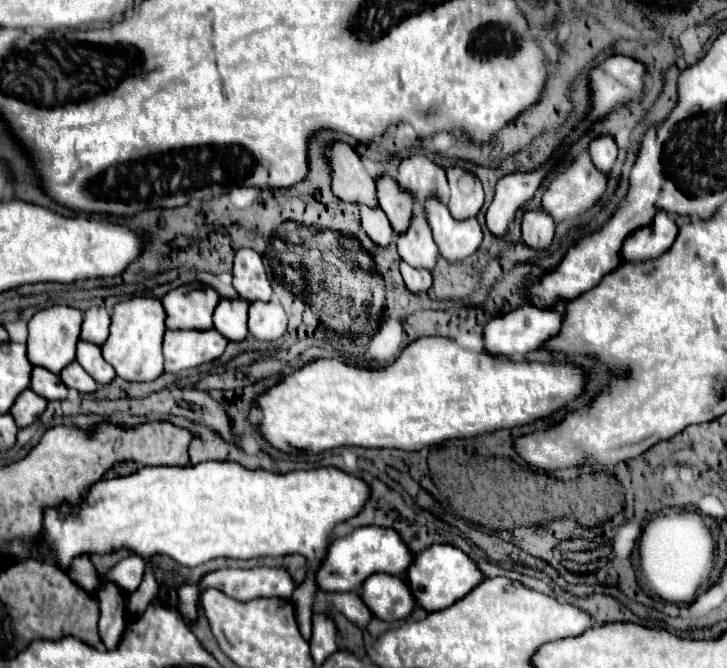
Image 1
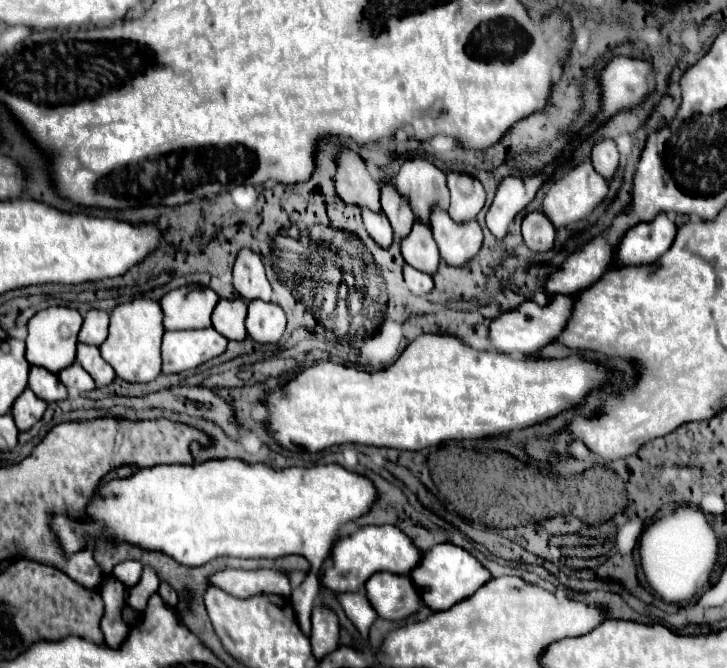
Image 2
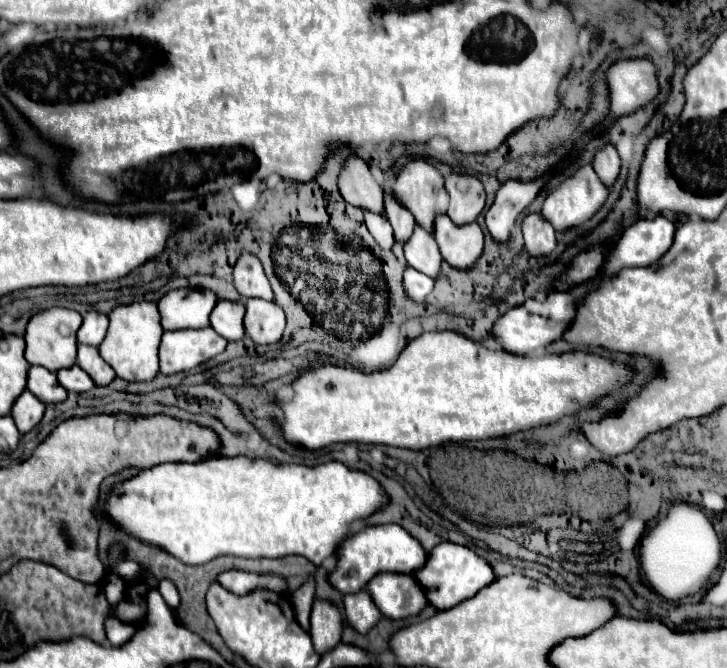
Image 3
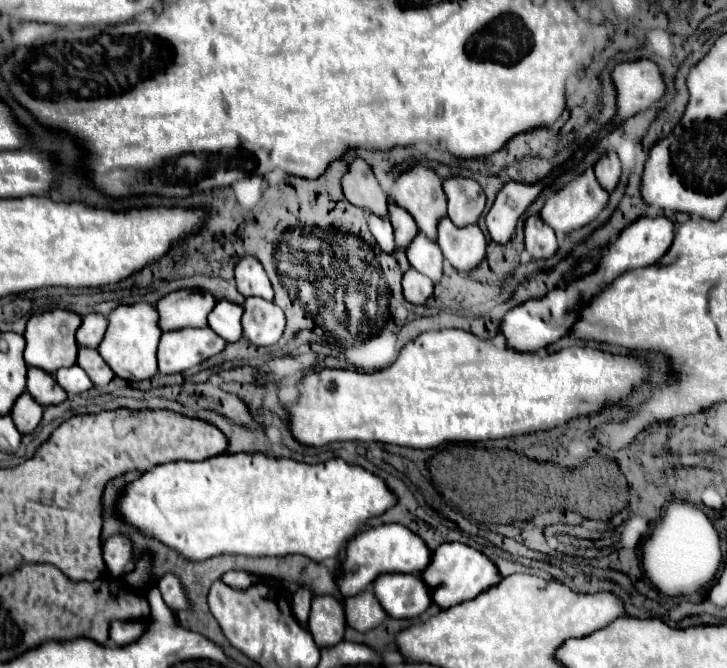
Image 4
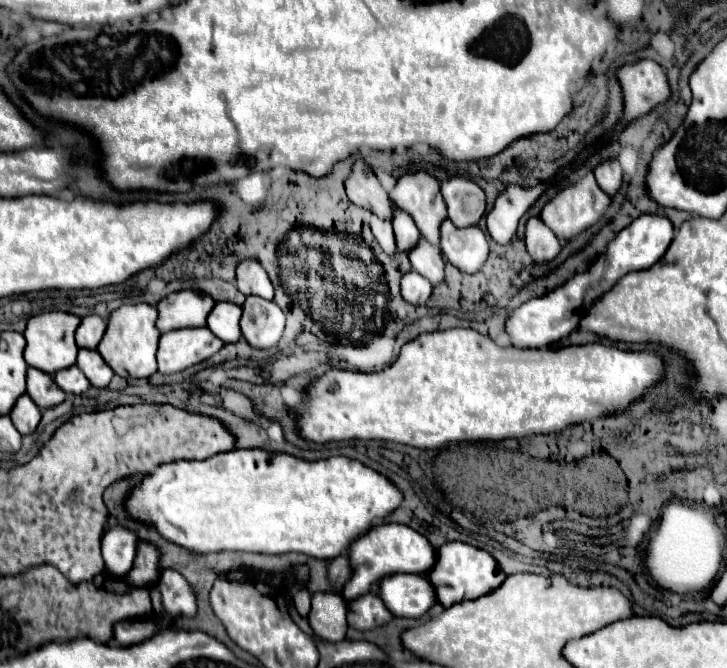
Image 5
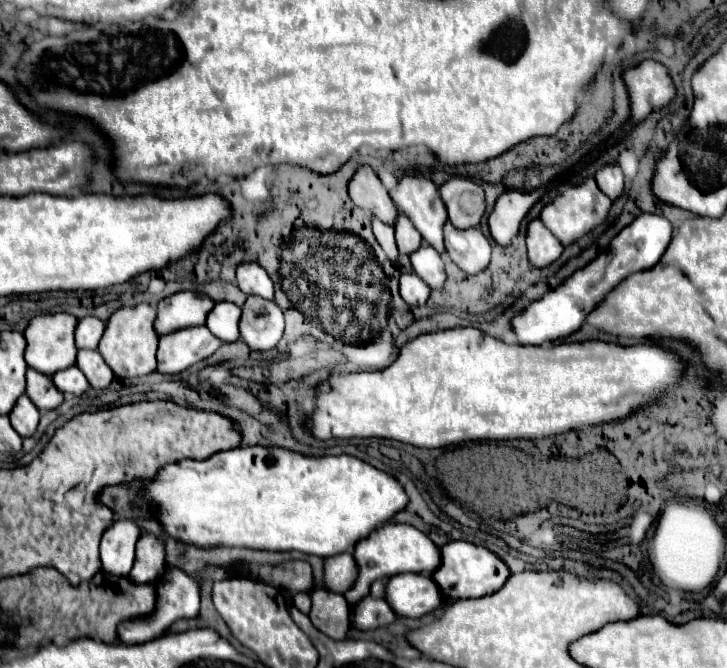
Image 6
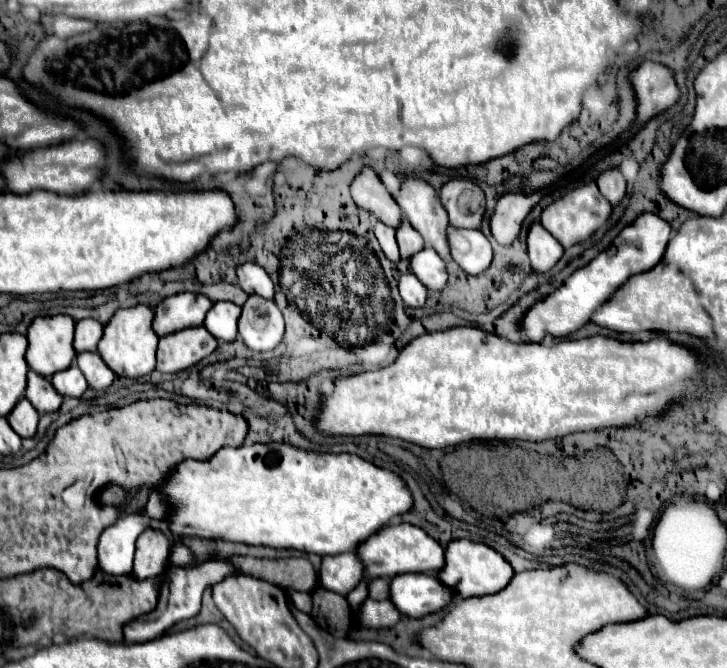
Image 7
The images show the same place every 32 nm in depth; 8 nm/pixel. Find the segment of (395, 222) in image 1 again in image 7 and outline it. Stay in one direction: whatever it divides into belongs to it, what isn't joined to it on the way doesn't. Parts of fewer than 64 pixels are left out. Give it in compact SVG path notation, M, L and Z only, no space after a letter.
M402 220L400 228L396 230L396 240L402 258L412 258L414 252L420 252L420 248L424 248L422 236L412 228L412 224L408 224L408 220Z

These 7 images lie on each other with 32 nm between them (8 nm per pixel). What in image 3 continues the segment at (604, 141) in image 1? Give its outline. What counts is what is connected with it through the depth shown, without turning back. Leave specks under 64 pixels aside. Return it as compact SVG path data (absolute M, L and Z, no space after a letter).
M612 146L602 148L596 154L592 166L594 166L596 174L600 176L600 180L604 180L604 186L612 188L614 182L616 182L616 178L618 178L618 174L620 174L620 158L618 158L616 148L612 148Z

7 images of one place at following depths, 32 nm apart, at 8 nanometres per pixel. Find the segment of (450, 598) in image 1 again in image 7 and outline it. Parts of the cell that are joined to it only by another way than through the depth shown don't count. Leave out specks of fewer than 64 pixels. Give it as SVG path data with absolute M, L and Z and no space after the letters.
M466 538L452 540L446 546L446 552L448 552L448 562L440 570L438 578L446 586L454 588L454 592L460 594L462 598L500 592L500 588L508 586L508 580L512 580L512 576L514 576L514 568L510 566L510 562L500 552L496 552L494 548L490 548L482 542L472 542L472 540L466 540Z

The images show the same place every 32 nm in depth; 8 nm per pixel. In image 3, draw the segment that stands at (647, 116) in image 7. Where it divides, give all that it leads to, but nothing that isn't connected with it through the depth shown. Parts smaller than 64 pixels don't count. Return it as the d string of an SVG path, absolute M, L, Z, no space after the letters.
M618 60L610 66L610 118L620 118L646 108L660 94L656 66L650 60Z

